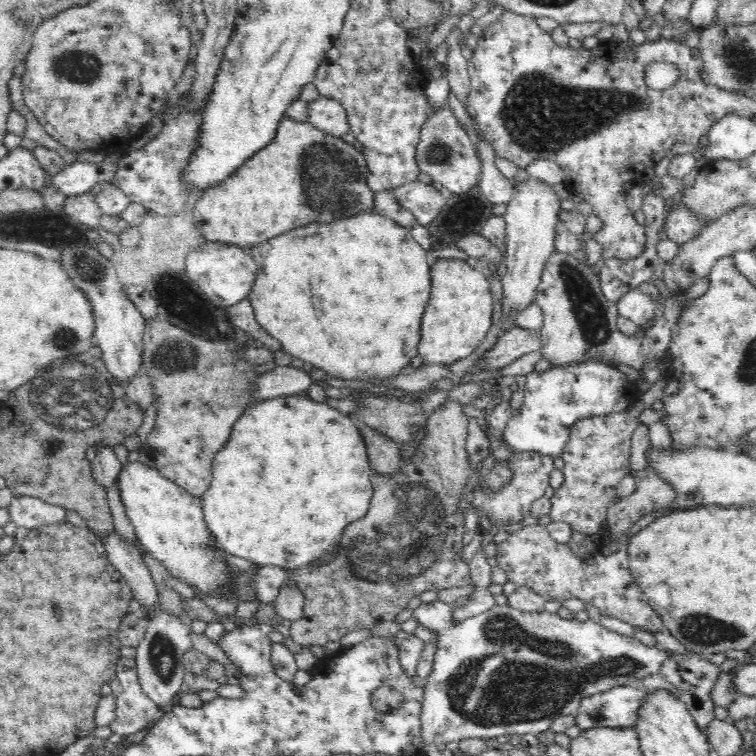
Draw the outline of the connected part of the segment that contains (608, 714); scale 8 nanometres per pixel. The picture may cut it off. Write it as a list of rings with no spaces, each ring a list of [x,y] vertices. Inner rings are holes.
[[[636,684],[618,686],[607,692],[586,696],[572,714],[575,725],[582,731],[590,728],[633,727],[638,707],[646,695],[646,690]]]

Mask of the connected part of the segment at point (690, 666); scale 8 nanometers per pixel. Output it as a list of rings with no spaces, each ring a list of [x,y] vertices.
[[[666,650],[667,660],[660,666],[660,674],[662,679],[669,683],[676,689],[679,700],[685,703],[690,713],[694,717],[700,732],[708,739],[708,727],[712,720],[716,720],[716,704],[712,699],[711,693],[714,686],[717,684],[720,676],[720,666],[710,662],[709,657],[700,652],[672,652],[672,650]]]

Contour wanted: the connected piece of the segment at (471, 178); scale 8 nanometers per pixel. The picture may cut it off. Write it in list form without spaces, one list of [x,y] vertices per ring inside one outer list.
[[[444,104],[438,113],[429,116],[420,129],[420,140],[416,148],[418,169],[442,184],[447,194],[468,192],[480,180],[482,160],[474,150],[470,132],[462,128],[452,111]]]

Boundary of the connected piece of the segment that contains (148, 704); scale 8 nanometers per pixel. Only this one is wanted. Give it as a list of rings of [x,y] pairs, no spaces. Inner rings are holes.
[[[122,656],[117,662],[115,676],[120,680],[123,690],[116,699],[116,718],[109,726],[112,734],[126,741],[132,734],[155,721],[162,710],[144,693],[136,660]]]

